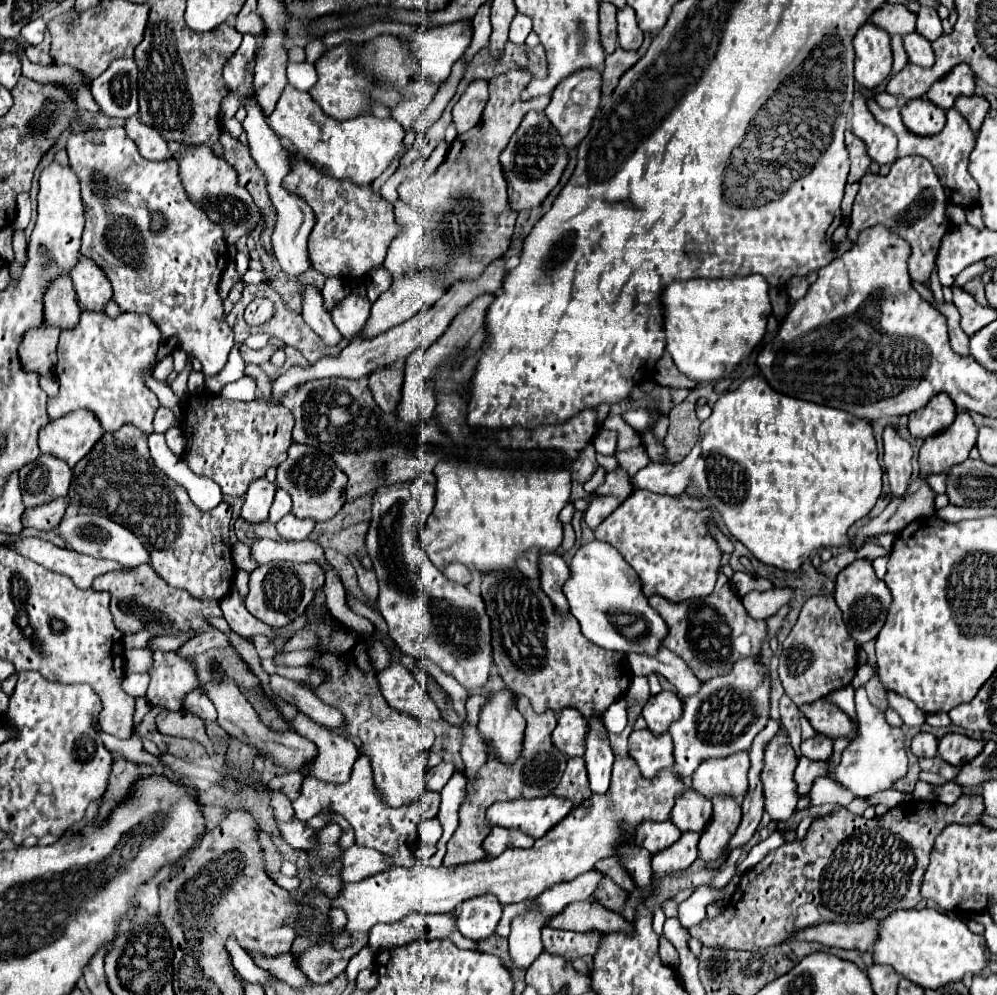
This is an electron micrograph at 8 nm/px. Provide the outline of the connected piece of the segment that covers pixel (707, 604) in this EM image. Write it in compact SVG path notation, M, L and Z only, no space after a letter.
M720 571L714 591L708 597L680 601L680 605L672 605L672 601L664 601L664 597L650 597L648 603L662 615L668 623L668 637L662 641L664 647L674 651L678 657L686 661L686 665L694 671L700 681L708 681L712 677L724 675L732 669L732 665L742 659L740 653L734 649L734 639L738 635L750 635L752 653L748 657L760 657L762 643L768 633L766 621L756 621L748 615L742 599L732 591L730 579Z

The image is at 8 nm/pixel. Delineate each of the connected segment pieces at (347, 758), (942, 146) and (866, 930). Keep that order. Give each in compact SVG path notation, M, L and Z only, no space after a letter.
M298 713L298 717L292 723L292 729L298 731L302 737L314 741L318 747L318 757L308 769L310 777L334 785L348 781L350 767L360 755L356 745L348 737L342 737L340 733L332 733L330 729L314 723L304 713Z
M868 99L868 105L870 105L870 111L874 113L874 117L880 123L888 125L896 133L896 137L898 137L898 157L904 157L904 155L924 155L924 157L928 157L934 165L934 171L940 177L940 183L944 185L944 189L948 193L948 199L954 205L972 207L976 203L976 197L980 197L980 189L966 169L968 167L968 157L970 157L970 153L974 149L974 143L976 143L976 135L972 133L970 125L964 121L964 117L958 111L948 109L946 127L940 133L936 133L934 137L916 137L914 133L908 133L908 129L904 129L904 123L900 121L900 109L898 107L882 109L872 99Z
M864 921L864 923L820 923L816 927L808 927L796 931L796 939L818 941L830 947L842 949L858 949L860 953L868 951L878 937L882 921Z

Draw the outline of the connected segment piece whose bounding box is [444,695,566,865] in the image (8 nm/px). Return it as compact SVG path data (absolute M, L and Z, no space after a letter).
M514 695L514 701L526 719L522 755L514 765L504 765L496 757L490 755L488 763L480 769L476 781L468 783L468 795L460 807L460 825L448 841L448 853L444 857L444 865L472 863L472 861L484 859L486 853L482 849L482 841L490 833L490 825L484 817L488 805L492 805L494 801L510 801L510 799L518 799L518 797L532 799L532 797L550 795L552 789L560 783L560 777L566 769L566 755L562 755L552 743L552 731L556 727L556 713L552 709L548 709L542 715L538 715L532 711L530 701L520 695Z

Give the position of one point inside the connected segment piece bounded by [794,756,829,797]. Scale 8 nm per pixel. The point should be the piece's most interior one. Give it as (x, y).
(807, 771)

